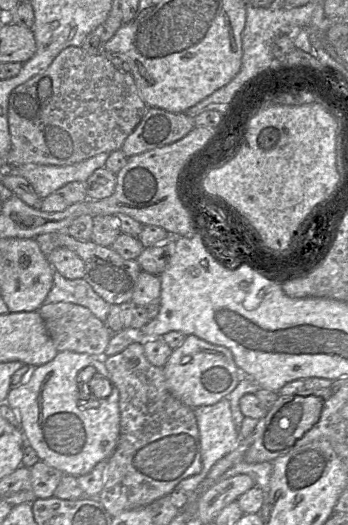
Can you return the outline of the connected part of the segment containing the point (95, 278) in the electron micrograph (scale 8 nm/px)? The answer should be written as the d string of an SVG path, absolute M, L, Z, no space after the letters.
M66 232L40 234L35 237L35 240L45 256L48 256L54 249L59 247L68 248L75 252L84 261L84 279L107 303L120 305L131 301L138 276L142 271L136 260L123 259L111 247L104 247L92 241L80 241Z

